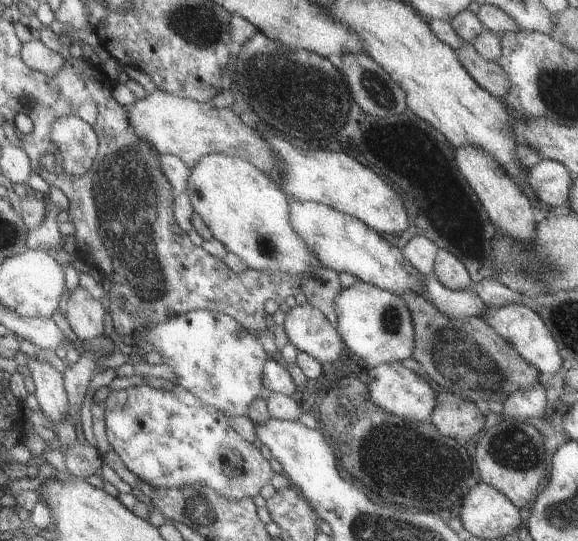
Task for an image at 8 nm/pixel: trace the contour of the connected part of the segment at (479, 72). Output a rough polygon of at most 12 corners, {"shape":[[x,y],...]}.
{"shape":[[472,42],[454,51],[460,65],[499,100],[510,89],[504,69]]}

